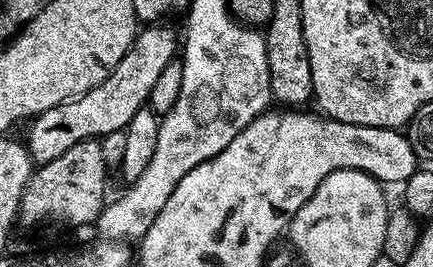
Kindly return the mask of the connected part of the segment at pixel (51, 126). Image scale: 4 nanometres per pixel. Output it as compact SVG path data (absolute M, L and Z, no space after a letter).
M149 25L138 30L131 49L109 74L107 81L103 81L86 95L80 95L78 99L47 109L32 120L33 128L29 131L27 146L34 164L50 163L55 161L55 157L63 157L63 153L67 153L71 145L79 145L88 139L100 141L106 135L124 131L131 117L135 117L135 113L139 113L139 109L148 104L155 80L163 74L163 69L167 69L169 63L174 62L178 54L178 32L176 35L171 28L161 26L165 25Z

